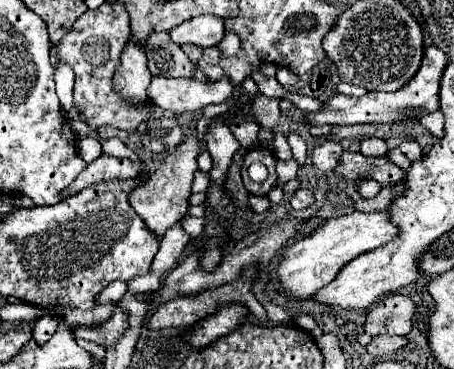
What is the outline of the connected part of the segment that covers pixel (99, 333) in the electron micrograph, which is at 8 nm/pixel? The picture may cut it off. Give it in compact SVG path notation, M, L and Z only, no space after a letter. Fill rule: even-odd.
M116 307L112 319L108 319L106 323L98 325L98 327L76 327L74 335L96 341L102 347L110 347L120 339L120 335L126 331L126 327L128 327L128 317L120 307Z

